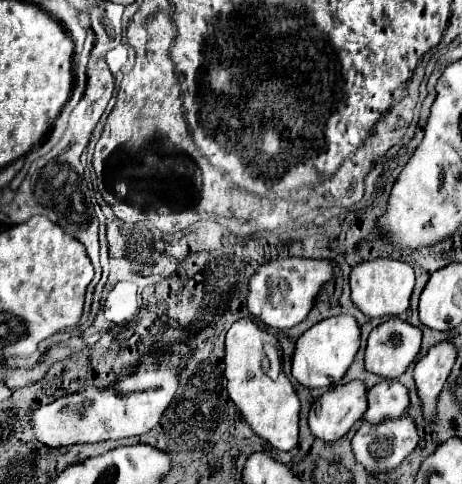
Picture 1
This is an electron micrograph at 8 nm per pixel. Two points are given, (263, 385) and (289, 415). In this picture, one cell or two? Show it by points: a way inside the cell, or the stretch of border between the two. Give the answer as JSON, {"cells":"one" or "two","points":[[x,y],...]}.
{"cells":"one","points":[[278,400]]}

